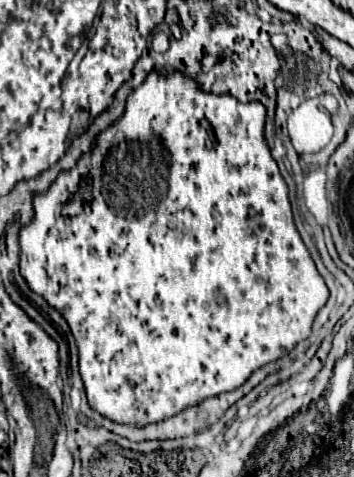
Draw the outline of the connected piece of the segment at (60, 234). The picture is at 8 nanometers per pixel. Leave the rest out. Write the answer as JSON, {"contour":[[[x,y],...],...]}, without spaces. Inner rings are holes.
{"contour":[[[150,71],[148,77],[144,79],[144,83],[142,83],[140,87],[136,87],[136,89],[130,91],[130,95],[128,95],[128,99],[126,99],[124,115],[122,115],[118,121],[114,121],[110,127],[106,127],[104,131],[100,131],[100,133],[96,135],[96,139],[94,139],[94,149],[88,151],[88,153],[84,153],[84,155],[78,159],[78,163],[76,163],[70,171],[62,171],[62,173],[54,179],[54,183],[48,187],[46,193],[34,193],[34,195],[32,195],[34,219],[32,219],[28,225],[22,225],[20,231],[18,231],[20,273],[22,273],[22,277],[26,279],[28,287],[30,287],[34,293],[42,295],[42,297],[48,301],[48,305],[54,307],[56,311],[60,311],[60,313],[64,315],[64,319],[68,321],[68,325],[70,325],[70,329],[72,329],[72,335],[74,335],[74,339],[76,339],[76,345],[78,345],[78,363],[80,363],[80,375],[82,375],[82,381],[84,381],[88,405],[90,405],[94,411],[98,411],[104,419],[110,419],[110,421],[116,421],[116,423],[122,423],[122,425],[134,425],[134,427],[146,427],[146,425],[150,425],[150,423],[158,423],[158,421],[162,421],[162,419],[170,419],[170,417],[182,413],[186,407],[198,405],[200,401],[204,401],[204,399],[208,399],[208,397],[214,397],[214,395],[220,395],[220,393],[238,389],[242,383],[246,383],[246,379],[252,375],[254,369],[264,367],[266,363],[270,363],[270,361],[274,361],[274,359],[280,359],[282,355],[286,355],[288,351],[292,351],[300,341],[304,341],[304,339],[310,335],[312,321],[314,321],[316,313],[326,305],[326,301],[328,301],[328,297],[330,297],[330,291],[328,291],[328,287],[326,287],[322,275],[318,273],[318,269],[316,269],[316,265],[314,265],[314,261],[312,261],[312,257],[310,257],[310,253],[308,253],[304,241],[300,239],[300,233],[298,233],[296,225],[294,225],[292,209],[290,209],[290,201],[288,201],[288,185],[286,185],[286,181],[282,179],[282,175],[280,175],[280,171],[278,171],[278,165],[276,165],[276,161],[274,161],[274,157],[272,157],[272,153],[270,153],[270,147],[268,147],[268,143],[266,143],[266,137],[264,137],[264,121],[266,121],[266,107],[262,107],[262,103],[240,103],[240,101],[234,99],[232,95],[206,93],[206,91],[202,91],[202,89],[198,87],[196,79],[192,79],[192,77],[188,77],[188,75],[180,73],[180,71],[174,71],[174,73],[168,73],[168,75],[160,75],[158,71]],[[200,117],[206,117],[206,121],[212,117],[212,121],[210,121],[210,125],[212,125],[210,131],[208,131],[206,127],[202,127]],[[154,135],[158,135],[158,137],[164,139],[164,143],[166,143],[170,155],[166,155],[166,147],[158,147],[158,143],[150,143],[150,147],[138,147],[138,143],[122,143],[122,147],[114,147],[114,155],[106,155],[108,149],[110,149],[112,145],[116,145],[116,143],[120,143],[120,141],[124,141],[124,139],[148,141],[148,139],[152,139]],[[84,173],[90,177],[90,187],[92,187],[90,201],[84,201],[82,209],[80,209],[76,215],[66,215],[66,213],[62,213],[62,205],[70,201],[70,197],[74,195],[74,191],[76,191],[76,187],[78,187],[78,183],[80,183],[80,177],[82,177]],[[106,199],[114,199],[116,213],[114,213],[114,209],[106,203]]]}

